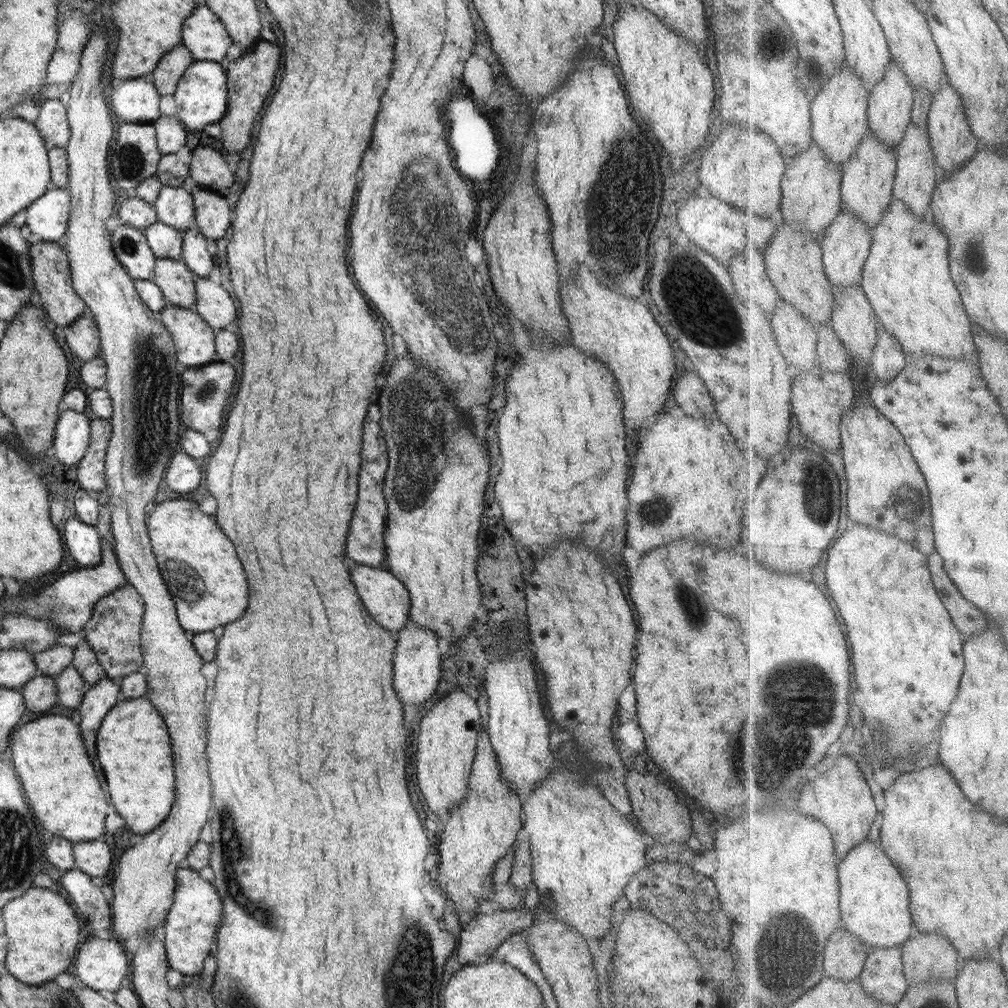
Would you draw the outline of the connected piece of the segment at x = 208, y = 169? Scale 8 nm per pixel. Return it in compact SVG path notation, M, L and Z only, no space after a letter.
M198 146L192 154L189 175L196 184L215 192L225 193L236 182L234 173L230 171L230 165L216 150L208 146Z

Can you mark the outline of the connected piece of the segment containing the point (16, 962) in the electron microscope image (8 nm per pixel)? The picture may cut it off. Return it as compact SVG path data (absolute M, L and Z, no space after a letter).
M30 888L22 898L14 898L6 904L2 920L8 936L5 967L14 978L30 986L40 986L66 972L80 944L78 918L66 898L46 888Z

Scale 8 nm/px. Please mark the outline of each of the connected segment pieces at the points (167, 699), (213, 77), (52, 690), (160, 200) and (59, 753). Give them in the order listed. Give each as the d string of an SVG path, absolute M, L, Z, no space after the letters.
M100 30L100 32L96 32L96 34L90 38L90 42L86 44L86 48L84 48L82 54L80 55L80 70L78 70L78 80L74 80L74 84L70 88L71 92L70 100L68 101L67 105L67 119L70 125L71 135L68 144L65 146L65 152L66 158L68 160L69 178L66 189L68 190L72 200L70 201L70 219L68 219L68 228L66 229L67 244L64 246L64 250L66 250L67 253L67 261L69 262L69 270L72 285L74 286L74 291L78 294L78 297L82 300L82 302L84 302L84 305L87 306L87 314L89 314L94 319L94 322L96 322L98 325L97 328L101 346L101 356L103 357L107 368L107 381L103 389L108 392L113 407L113 413L110 418L111 437L110 442L108 443L105 458L106 482L107 485L112 488L112 492L110 494L110 520L112 535L114 538L113 552L117 556L118 564L120 565L122 572L124 572L128 583L132 585L143 598L145 611L144 618L142 619L140 646L143 654L143 664L146 666L146 668L148 668L148 674L145 675L147 678L147 691L143 694L143 697L148 699L156 707L156 710L158 710L158 712L162 715L162 718L164 718L166 726L168 726L168 734L170 734L170 742L172 742L172 750L174 750L174 774L176 774L176 800L174 800L174 806L172 806L170 814L168 814L168 816L164 819L164 822L161 822L161 824L158 825L152 832L143 835L142 842L137 843L135 846L132 846L123 852L118 862L118 872L114 874L114 882L112 882L111 886L115 894L114 900L112 900L112 906L110 905L110 907L112 907L111 928L113 930L114 938L123 944L127 938L130 938L133 934L138 933L140 930L145 929L146 934L148 934L148 932L152 931L152 929L156 929L156 926L162 924L162 922L166 920L166 915L172 906L173 896L177 886L175 876L176 869L178 866L180 866L180 862L182 862L184 858L187 858L190 849L198 841L201 840L200 832L202 831L202 828L206 827L209 822L208 815L212 805L211 797L213 796L213 788L212 779L209 778L209 763L206 763L207 755L205 752L208 736L207 730L209 728L209 708L206 706L206 702L204 701L204 694L206 694L206 688L208 688L206 684L208 684L208 682L200 671L200 668L204 666L204 659L198 655L198 651L196 651L194 645L192 645L192 641L188 640L188 636L186 636L185 630L180 626L180 623L178 622L175 602L172 598L172 594L170 594L170 590L168 590L168 586L164 584L164 578L162 578L160 569L158 569L158 561L156 560L156 555L153 553L150 537L148 536L148 529L146 526L146 506L148 506L150 502L154 502L154 494L158 492L158 486L160 486L160 482L162 482L162 478L164 478L166 467L168 467L170 464L170 459L176 453L174 452L174 446L178 446L178 436L180 436L180 416L178 416L178 402L179 390L181 389L181 374L178 372L179 362L177 360L175 346L172 341L170 332L165 328L165 324L162 323L159 319L159 313L150 310L150 308L148 308L148 306L146 306L146 304L140 299L138 292L135 290L136 281L128 275L128 272L118 261L116 254L114 254L111 243L112 232L106 228L106 221L110 218L110 216L112 216L112 212L114 212L114 204L116 204L116 194L112 189L112 184L110 184L110 174L108 175L106 162L108 148L112 142L112 136L114 134L114 126L112 124L110 106L108 102L106 102L106 96L104 95L102 88L100 88L100 74L102 74L103 67L100 56L106 52L106 46L108 46L106 30Z
M195 60L184 71L173 96L178 107L177 118L188 130L203 130L208 124L216 124L222 120L228 106L226 71L220 63Z
M38 673L19 690L30 712L46 712L58 700L55 677Z
M163 185L153 206L158 222L182 232L196 226L193 196L182 187Z
M53 714L26 722L10 736L12 760L36 820L54 836L72 843L107 836L104 818L110 808L80 734L78 721Z

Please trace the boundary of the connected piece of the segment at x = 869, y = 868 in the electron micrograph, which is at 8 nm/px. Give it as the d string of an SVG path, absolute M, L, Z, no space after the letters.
M866 839L841 862L843 925L860 935L873 948L894 948L904 945L914 934L911 906L912 888L902 875L902 869L886 853L883 844Z

